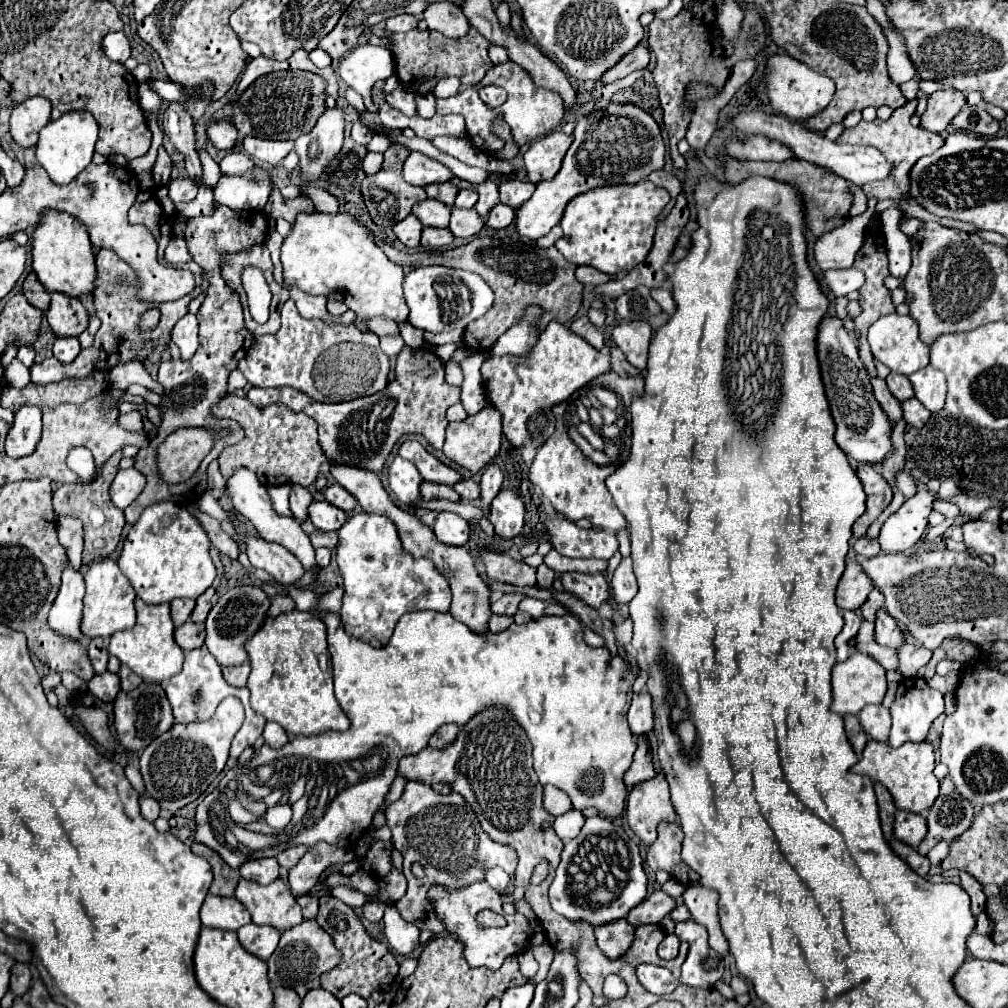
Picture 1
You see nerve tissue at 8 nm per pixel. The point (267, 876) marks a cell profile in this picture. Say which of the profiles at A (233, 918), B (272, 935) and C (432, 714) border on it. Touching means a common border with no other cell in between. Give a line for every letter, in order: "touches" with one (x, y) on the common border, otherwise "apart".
A: apart
B: apart
C: touches (256, 858)

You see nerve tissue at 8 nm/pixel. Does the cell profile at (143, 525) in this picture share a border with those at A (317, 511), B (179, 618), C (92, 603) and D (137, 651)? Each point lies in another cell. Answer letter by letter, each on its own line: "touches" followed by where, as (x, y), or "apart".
A: apart
B: touches (182, 598)
C: touches (127, 578)
D: touches (149, 603)

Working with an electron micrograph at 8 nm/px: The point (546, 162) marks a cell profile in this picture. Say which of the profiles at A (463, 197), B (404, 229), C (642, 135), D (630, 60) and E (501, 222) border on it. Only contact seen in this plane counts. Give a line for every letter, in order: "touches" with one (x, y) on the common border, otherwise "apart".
A: apart
B: apart
C: touches (561, 164)
D: apart
E: apart

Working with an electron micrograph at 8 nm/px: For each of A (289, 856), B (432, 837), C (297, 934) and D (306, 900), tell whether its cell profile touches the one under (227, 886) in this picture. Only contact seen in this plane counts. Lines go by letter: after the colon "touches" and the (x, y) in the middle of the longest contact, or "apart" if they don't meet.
A: apart
B: apart
C: apart
D: apart

